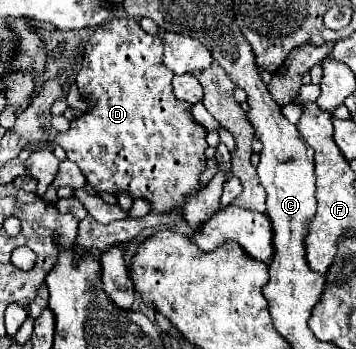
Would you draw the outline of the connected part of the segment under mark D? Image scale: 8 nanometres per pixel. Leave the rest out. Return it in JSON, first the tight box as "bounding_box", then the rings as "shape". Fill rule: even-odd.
{"bounding_box":[55,19,207,213],"shape":[[[113,19],[97,27],[85,45],[81,71],[75,79],[83,101],[89,109],[71,121],[69,131],[55,135],[55,145],[61,145],[67,159],[77,163],[87,183],[97,193],[127,193],[133,199],[151,203],[151,213],[165,213],[175,207],[185,207],[187,195],[201,189],[199,177],[207,169],[207,131],[195,123],[191,103],[173,97],[173,73],[163,65],[163,41],[159,35],[145,33],[137,19]]]}

